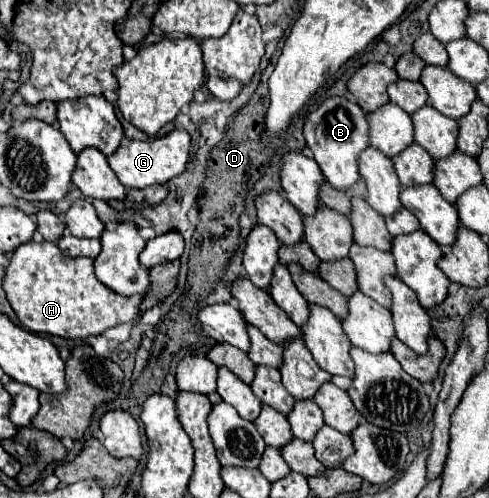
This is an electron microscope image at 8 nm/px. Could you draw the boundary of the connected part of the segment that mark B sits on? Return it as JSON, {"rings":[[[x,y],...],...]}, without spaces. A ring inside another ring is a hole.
{"rings":[[[327,97],[315,111],[305,115],[303,137],[307,147],[313,151],[313,159],[319,163],[321,173],[335,189],[347,189],[355,181],[359,181],[357,157],[363,149],[369,147],[369,125],[365,113],[359,105],[347,101],[345,97]]]}

